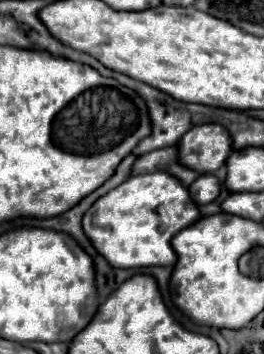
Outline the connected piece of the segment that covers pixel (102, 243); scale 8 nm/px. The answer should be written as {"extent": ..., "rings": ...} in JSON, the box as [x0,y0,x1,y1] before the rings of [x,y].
{"extent":[82,173,200,269],"rings":[[[154,173],[154,175],[130,177],[122,185],[118,185],[116,189],[112,189],[104,197],[100,197],[84,213],[82,229],[84,229],[86,237],[90,239],[90,243],[94,245],[94,249],[110,263],[110,267],[130,269],[130,267],[150,267],[150,265],[174,265],[176,263],[176,253],[170,247],[170,239],[178,231],[182,231],[184,227],[194,223],[198,217],[200,217],[200,211],[192,203],[192,199],[188,195],[188,189],[182,187],[182,183],[178,183],[172,175]]]}

